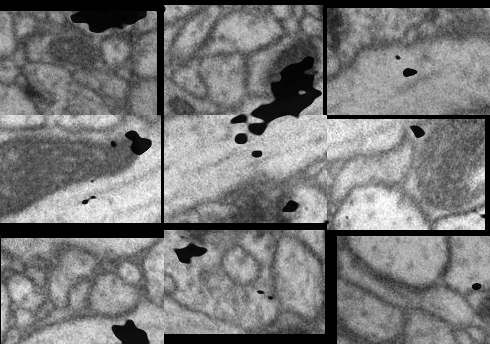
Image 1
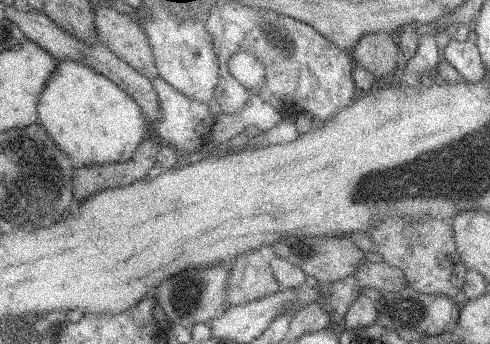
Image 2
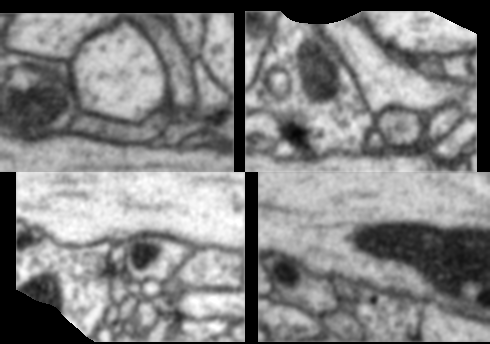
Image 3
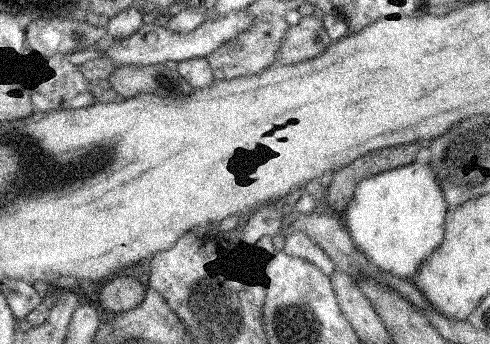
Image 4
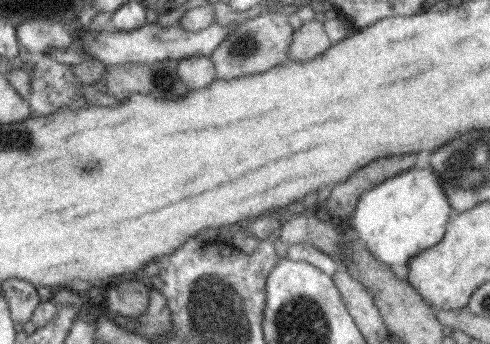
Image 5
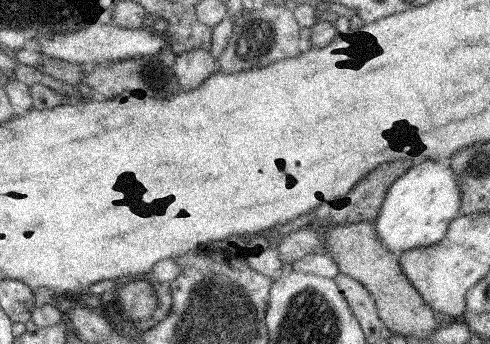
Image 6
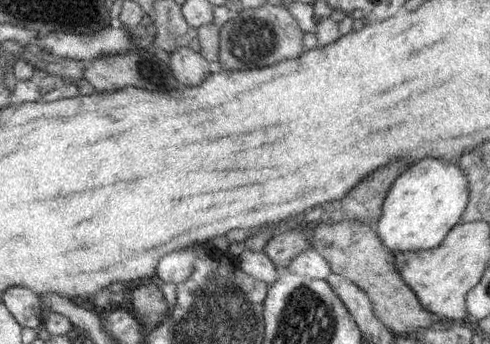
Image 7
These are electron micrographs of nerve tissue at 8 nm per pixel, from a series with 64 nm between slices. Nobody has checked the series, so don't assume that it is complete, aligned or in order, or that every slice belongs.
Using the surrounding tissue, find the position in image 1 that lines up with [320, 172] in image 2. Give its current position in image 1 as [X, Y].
[171, 175]

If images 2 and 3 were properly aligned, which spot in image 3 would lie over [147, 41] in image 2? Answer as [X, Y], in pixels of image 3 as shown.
[205, 24]

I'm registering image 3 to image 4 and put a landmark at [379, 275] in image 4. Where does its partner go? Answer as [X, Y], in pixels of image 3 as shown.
[154, 37]

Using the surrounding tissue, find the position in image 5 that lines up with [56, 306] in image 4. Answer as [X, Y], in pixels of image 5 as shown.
[57, 306]

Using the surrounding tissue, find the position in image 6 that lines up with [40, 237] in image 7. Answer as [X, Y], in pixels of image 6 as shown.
[42, 228]

